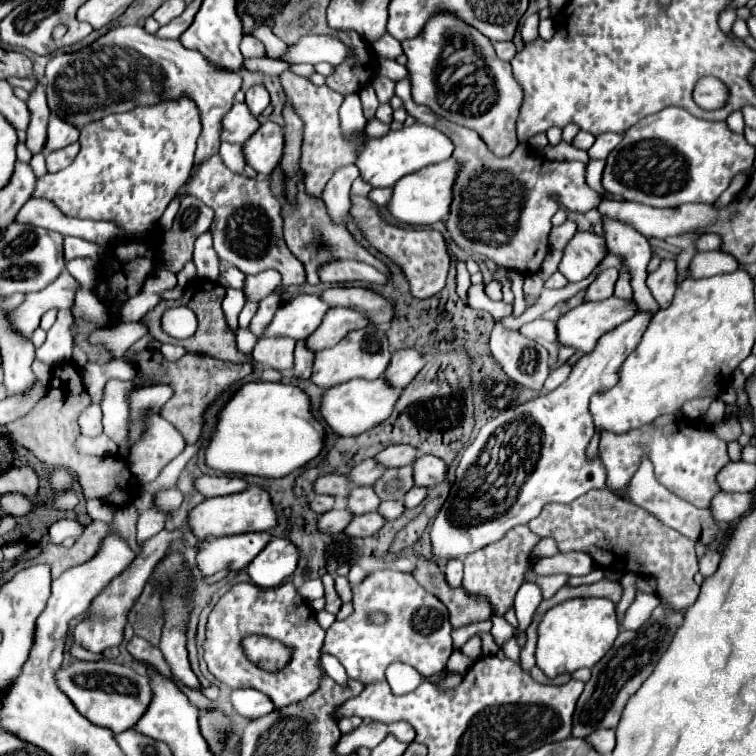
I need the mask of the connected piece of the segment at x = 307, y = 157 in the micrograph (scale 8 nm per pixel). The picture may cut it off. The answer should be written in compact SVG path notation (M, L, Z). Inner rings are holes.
M282 72L280 80L282 80L282 86L284 86L296 114L304 122L304 140L302 140L300 164L302 164L302 170L306 172L306 176L304 176L306 192L320 198L332 172L338 166L354 164L354 160L356 160L356 152L352 152L352 148L348 148L348 144L344 144L344 138L340 136L338 108L340 108L344 96L340 96L338 92L332 92L326 86L314 86L304 76L296 76L292 72Z

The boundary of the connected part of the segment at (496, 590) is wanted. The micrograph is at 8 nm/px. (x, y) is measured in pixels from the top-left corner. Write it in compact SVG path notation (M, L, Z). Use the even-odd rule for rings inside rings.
M516 526L496 544L488 544L478 552L468 554L464 558L464 580L462 580L464 588L470 594L486 596L492 604L492 612L502 616L508 608L512 608L514 596L524 582L524 572L528 568L528 554L538 540L540 538L532 536L532 532L528 532L526 526Z

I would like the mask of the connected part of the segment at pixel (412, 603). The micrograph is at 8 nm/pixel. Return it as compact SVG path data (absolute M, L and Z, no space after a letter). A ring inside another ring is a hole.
M398 570L372 572L364 582L352 588L356 594L356 608L352 616L342 622L334 622L322 646L322 654L330 654L346 668L348 678L362 682L364 686L384 680L384 672L394 662L412 664L422 676L434 676L446 668L452 654L452 624L448 608L436 600L426 588L422 588L412 574ZM374 612L386 614L384 624L374 624L370 616Z

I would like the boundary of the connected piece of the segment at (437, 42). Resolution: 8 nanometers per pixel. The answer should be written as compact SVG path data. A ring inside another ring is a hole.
M438 10L436 16L432 16L426 22L424 32L420 36L416 36L414 40L410 38L402 42L402 50L404 50L404 56L408 58L406 68L412 84L412 98L416 104L428 106L440 118L446 118L454 124L476 130L496 156L510 156L516 150L516 146L520 144L516 138L516 118L518 118L522 92L516 80L512 80L510 64L496 58L490 38L486 38L474 26L460 20L456 14L448 10Z

